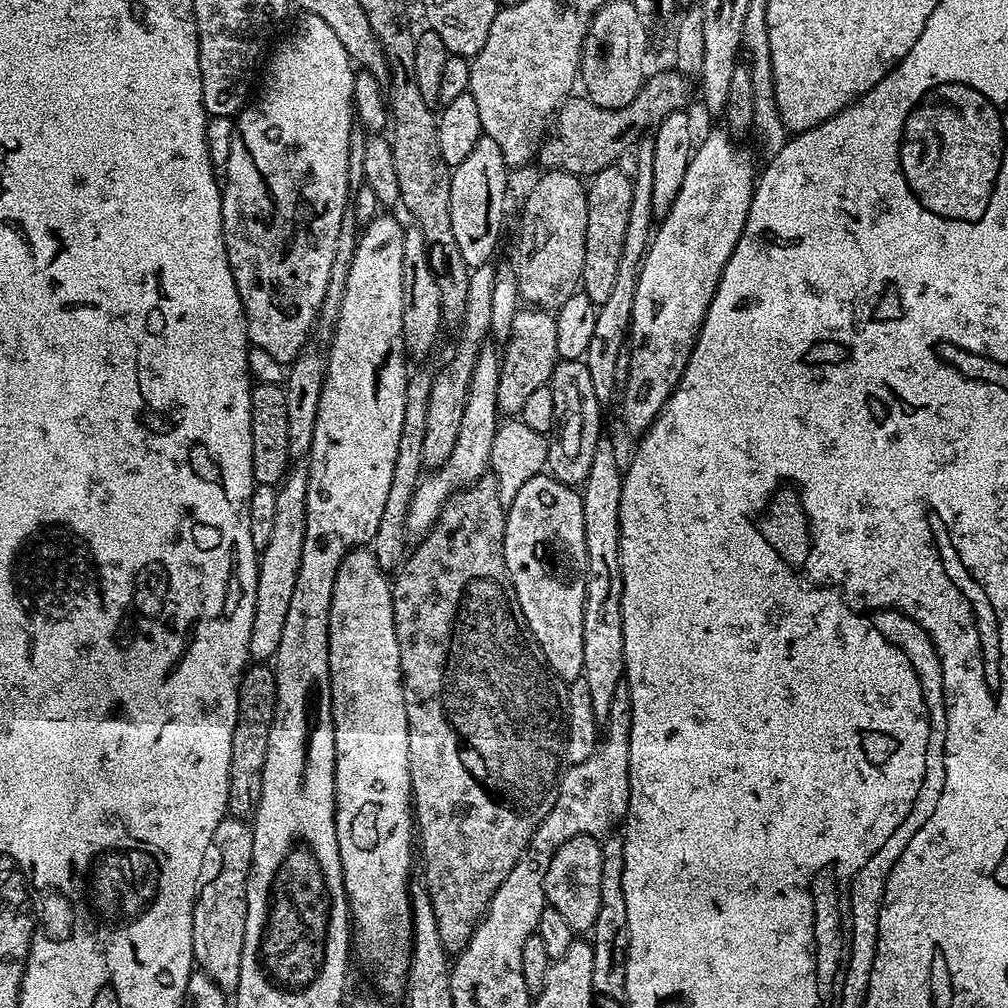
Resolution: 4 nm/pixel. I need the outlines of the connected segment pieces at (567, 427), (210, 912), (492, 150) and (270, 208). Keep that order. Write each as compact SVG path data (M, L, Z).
M561 358L556 361L546 387L554 397L554 422L547 437L547 471L563 484L583 485L590 474L590 462L594 462L594 450L602 435L600 429L602 406L598 402L598 394L594 394L590 370L586 370L583 359Z
M225 816L222 822L218 822L218 830L214 830L214 835L210 838L210 846L206 846L206 854L202 862L200 886L196 894L196 905L194 906L194 914L192 915L192 958L195 967L199 969L199 971L205 972L226 994L235 993L236 987L238 986L238 974L242 966L242 942L246 942L246 890L248 889L248 878L252 870L253 858L254 834L252 833L252 824L246 820L237 820L235 816Z
M483 135L480 141L470 150L462 163L452 169L450 178L450 226L454 230L454 239L458 241L458 251L468 263L469 269L489 263L496 252L496 243L500 240L500 227L504 224L504 199L508 196L508 163L502 158L502 146L494 138Z
M307 14L299 18L301 20L297 22L296 29L277 46L276 53L269 58L268 65L264 68L264 77L261 80L259 77L258 91L235 117L236 137L228 144L228 169L222 172L222 230L230 270L234 274L234 286L238 290L238 298L244 307L248 339L255 347L266 350L270 358L281 362L291 361L303 350L304 344L312 333L319 307L322 306L323 295L326 294L327 279L330 278L330 264L334 259L335 239L338 238L338 228L342 223L342 214L346 207L344 187L348 184L348 143L352 140L351 130L344 128L346 53L342 42L338 42L334 30L330 30L330 26L322 22L322 18Z

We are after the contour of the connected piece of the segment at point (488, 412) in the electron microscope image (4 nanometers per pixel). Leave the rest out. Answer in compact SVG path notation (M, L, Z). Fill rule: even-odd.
M485 342L480 348L478 362L474 362L474 374L470 374L470 394L466 394L466 410L458 429L458 439L454 442L454 451L441 468L429 471L414 490L414 498L406 514L404 527L409 537L419 542L427 536L434 526L442 506L455 492L479 480L489 471L492 463L494 434L502 423L502 413L498 406L498 378L500 377L501 353L491 343Z

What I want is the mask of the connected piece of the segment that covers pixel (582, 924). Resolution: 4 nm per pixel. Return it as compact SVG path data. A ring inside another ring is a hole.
M575 836L556 851L550 870L546 870L544 898L547 907L558 910L558 914L570 922L573 933L587 933L594 926L594 918L598 918L602 902L603 861L604 849L597 837Z

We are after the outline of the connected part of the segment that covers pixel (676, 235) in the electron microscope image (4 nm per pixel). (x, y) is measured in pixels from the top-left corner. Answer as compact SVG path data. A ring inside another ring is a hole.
M727 131L712 132L704 141L695 145L690 166L686 166L686 179L682 182L682 190L678 190L678 198L674 198L674 206L670 206L670 214L666 214L664 220L659 221L654 235L648 246L648 253L644 256L644 262L640 265L640 277L634 290L634 310L632 311L632 326L630 329L630 351L626 356L626 376L628 381L622 384L622 400L624 396L624 424L635 434L647 432L648 427L653 424L657 416L664 408L664 403L672 396L672 391L680 385L682 374L686 370L686 362L690 358L692 348L700 333L702 322L708 313L710 302L718 290L718 282L726 270L726 262L730 262L730 254L734 254L734 246L738 246L738 238L746 226L746 218L752 201L752 190L758 179L758 168L752 165L752 156L744 148L739 148L737 141Z

